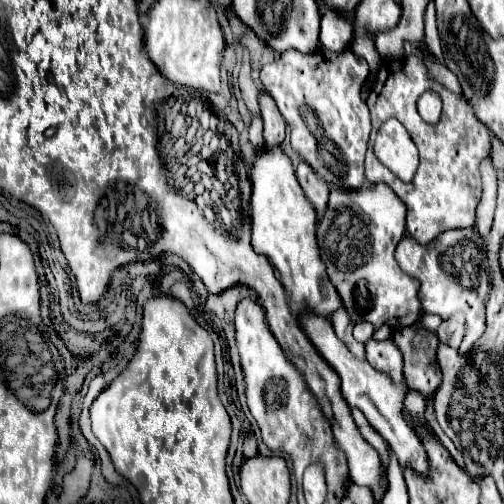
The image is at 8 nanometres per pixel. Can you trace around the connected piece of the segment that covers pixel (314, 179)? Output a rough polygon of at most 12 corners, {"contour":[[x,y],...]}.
{"contour":[[303,161],[295,173],[317,215],[329,199],[329,183]]}

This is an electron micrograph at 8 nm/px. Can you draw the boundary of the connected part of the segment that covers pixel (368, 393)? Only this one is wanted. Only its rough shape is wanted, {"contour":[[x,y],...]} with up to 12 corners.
{"contour":[[299,315],[399,465],[427,473],[427,453],[403,417],[405,383],[359,361],[329,319]]}

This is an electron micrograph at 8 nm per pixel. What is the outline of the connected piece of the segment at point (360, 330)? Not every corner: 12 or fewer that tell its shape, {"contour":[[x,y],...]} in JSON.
{"contour":[[357,323],[353,337],[365,345],[371,341],[373,327],[371,323]]}

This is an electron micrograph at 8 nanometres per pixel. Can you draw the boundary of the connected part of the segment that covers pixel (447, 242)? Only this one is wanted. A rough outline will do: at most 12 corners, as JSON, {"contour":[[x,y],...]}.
{"contour":[[449,229],[395,251],[423,313],[465,315],[459,355],[485,333],[483,239]]}

